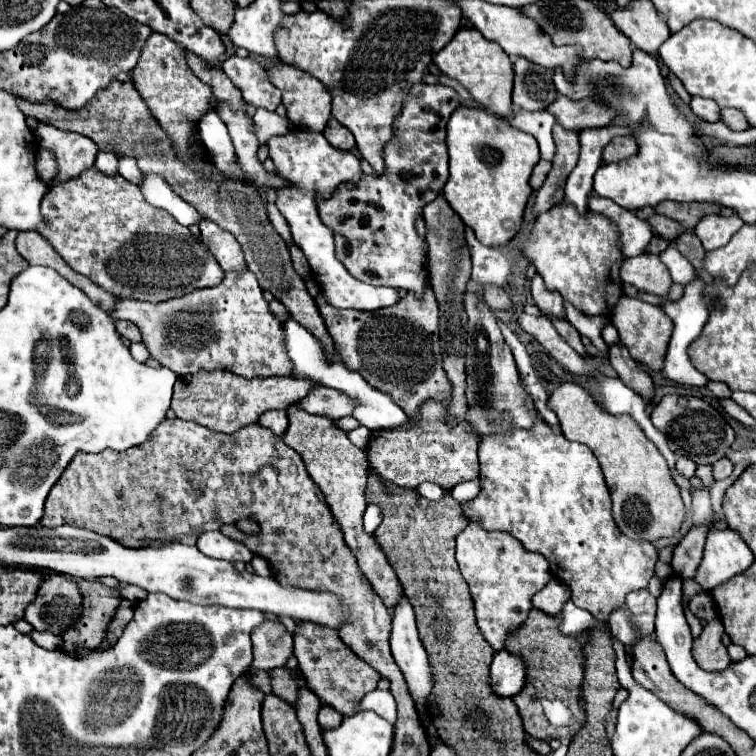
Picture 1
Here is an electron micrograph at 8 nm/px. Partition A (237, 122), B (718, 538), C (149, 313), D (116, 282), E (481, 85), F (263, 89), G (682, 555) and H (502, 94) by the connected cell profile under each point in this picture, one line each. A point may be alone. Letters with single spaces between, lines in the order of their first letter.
A
B
C
D
E H
F
G

